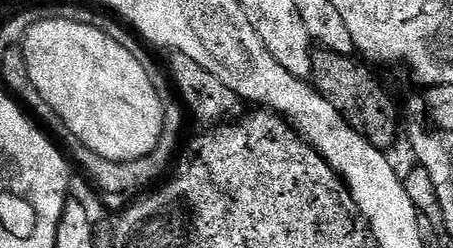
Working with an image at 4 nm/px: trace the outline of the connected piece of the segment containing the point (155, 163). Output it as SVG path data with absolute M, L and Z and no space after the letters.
M109 18L110 19L97 20L96 26L99 27L99 29L101 29L104 33L108 33L112 37L112 41L116 41L120 45L124 45L124 49L128 49L128 53L132 53L132 57L136 57L141 63L146 64L146 71L152 77L152 85L156 85L156 89L158 90L158 96L162 102L162 116L164 117L164 125L162 126L162 136L156 145L156 149L150 155L146 155L143 157L143 159L137 159L136 161L128 161L127 163L108 161L104 157L100 157L96 153L92 153L92 149L88 149L86 146L84 146L82 142L76 138L76 136L71 133L70 130L68 130L67 127L63 127L62 123L58 119L58 115L53 111L52 108L49 107L49 109L42 109L42 99L36 99L36 105L39 105L39 107L33 111L33 114L37 116L40 113L44 113L44 118L41 120L41 122L45 124L47 128L49 128L49 130L52 132L53 138L57 140L57 142L61 144L63 148L65 148L65 150L68 152L69 158L73 160L75 164L78 162L79 165L82 166L92 178L94 178L95 185L98 186L104 194L135 194L134 196L137 196L139 193L153 188L155 184L157 184L159 180L161 180L163 176L165 176L167 172L171 170L172 164L175 162L176 156L180 151L180 143L178 147L178 138L180 138L182 135L182 115L184 116L184 111L180 106L179 100L176 98L176 92L168 78L167 72L163 70L163 68L161 71L156 64L152 63L149 53L145 51L147 48L144 46L143 40L139 38L137 34L131 33L129 30L127 30L127 28L123 26L123 24L119 22L117 18Z

